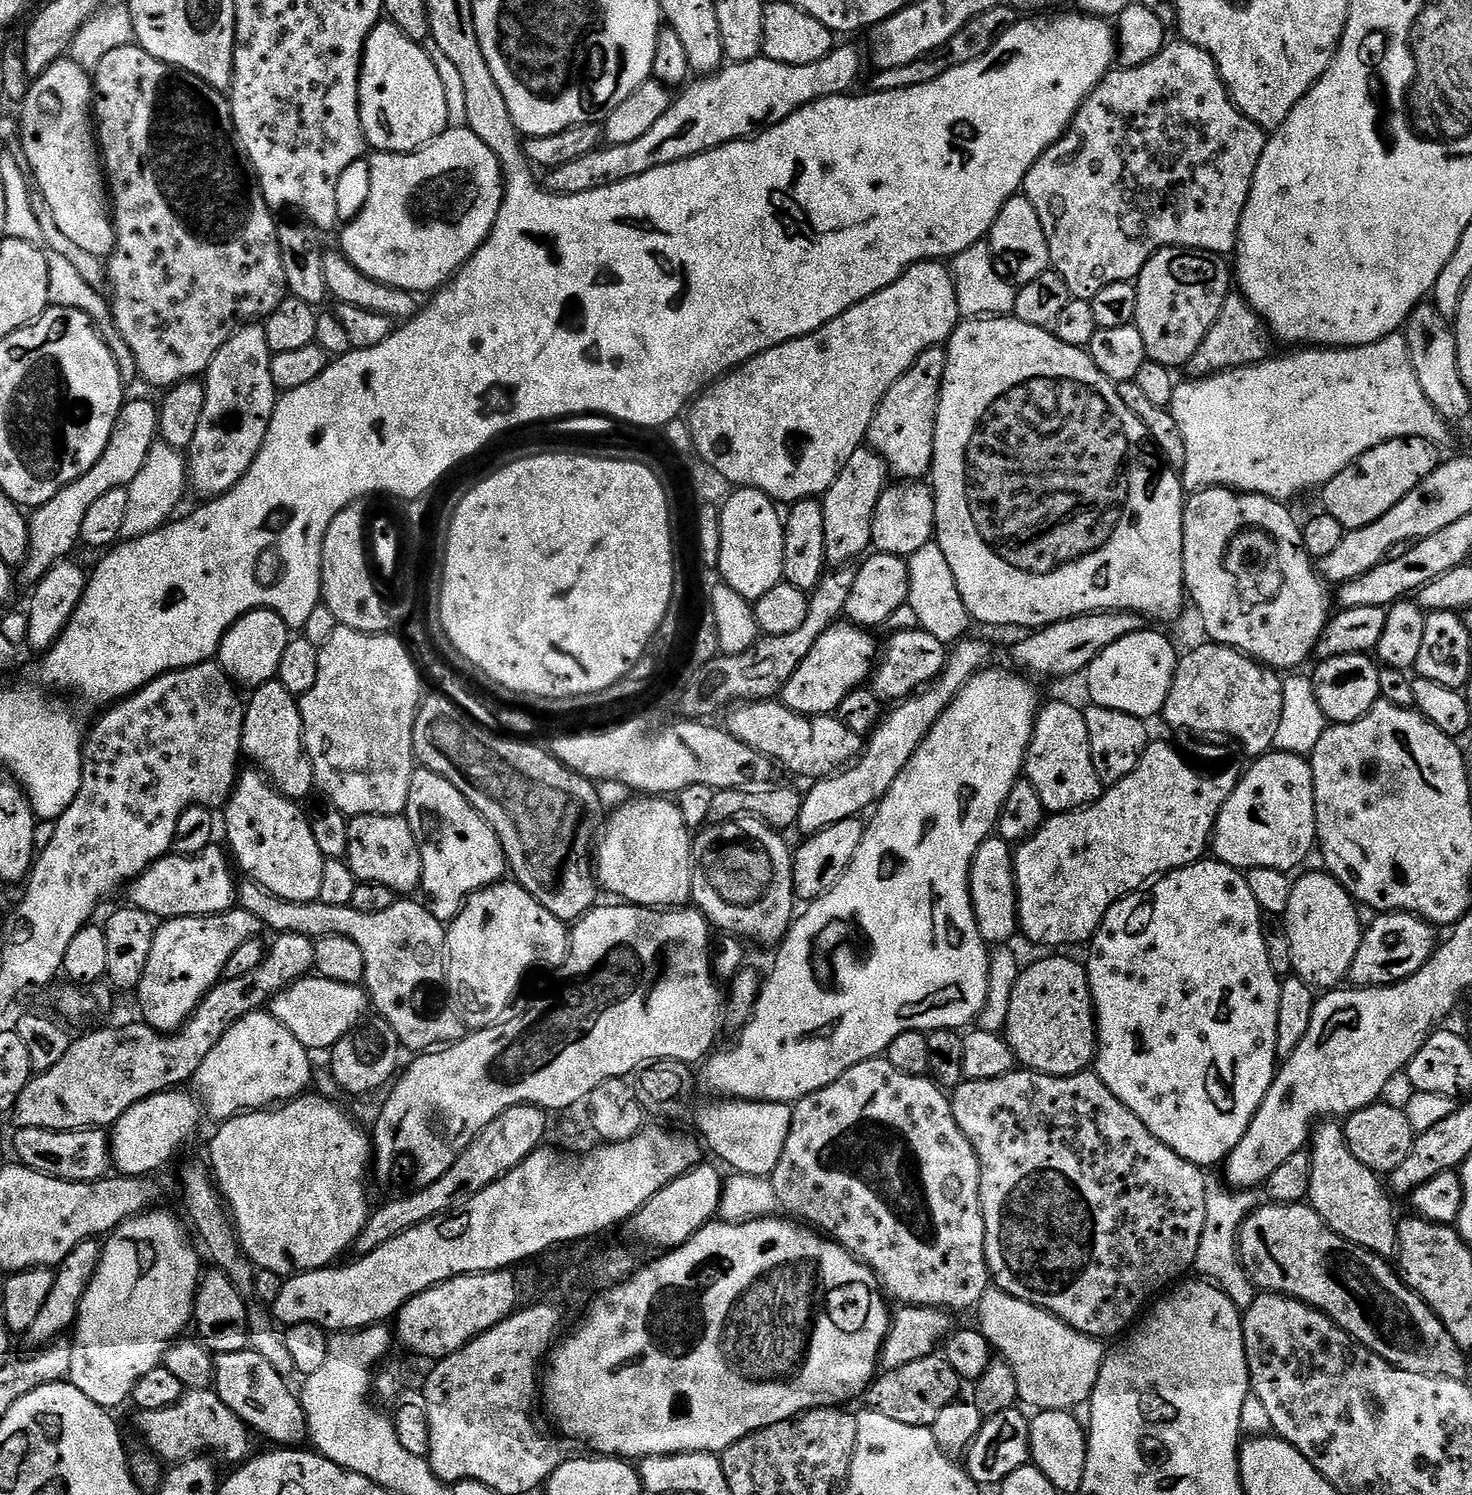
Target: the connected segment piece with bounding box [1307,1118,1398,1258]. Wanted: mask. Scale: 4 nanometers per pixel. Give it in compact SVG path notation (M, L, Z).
M1332 1118L1317 1123L1310 1133L1310 1155L1312 1165L1307 1203L1311 1204L1313 1210L1342 1238L1360 1244L1363 1248L1369 1248L1370 1251L1377 1252L1382 1257L1395 1257L1398 1252L1398 1216L1392 1213L1391 1198L1393 1197L1385 1181L1383 1184L1380 1181L1383 1179L1377 1173L1371 1172L1366 1166L1362 1166L1362 1162L1358 1162L1358 1158L1354 1158L1346 1142L1343 1123Z

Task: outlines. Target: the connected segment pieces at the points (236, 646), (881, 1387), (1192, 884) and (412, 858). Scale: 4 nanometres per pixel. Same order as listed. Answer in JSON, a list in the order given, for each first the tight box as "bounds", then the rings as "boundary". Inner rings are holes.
[{"bounds":[218,608,289,690],"boundary":[[[256,608],[241,616],[220,640],[218,663],[229,680],[237,685],[245,684],[248,690],[255,690],[267,680],[277,679],[276,671],[282,662],[282,653],[286,651],[289,639],[288,623],[278,613],[271,608]]]},{"bounds":[867,1355,962,1428],"boundary":[[[943,1355],[920,1356],[914,1362],[881,1371],[867,1389],[868,1400],[872,1403],[869,1405],[875,1411],[886,1414],[886,1418],[906,1422],[906,1426],[927,1428],[936,1421],[938,1414],[942,1414],[948,1404],[957,1399],[959,1392],[956,1391],[960,1384],[962,1385],[961,1376]]]},{"bounds":[1087,858,1281,1166],"boundary":[[[1201,858],[1184,868],[1165,872],[1143,890],[1129,892],[1117,904],[1112,904],[1087,948],[1088,981],[1096,1010],[1095,1075],[1112,1091],[1114,1098],[1121,1100],[1148,1127],[1150,1134],[1170,1146],[1182,1159],[1201,1166],[1226,1160],[1238,1142],[1242,1142],[1278,1071],[1276,1039],[1281,977],[1270,966],[1270,954],[1266,954],[1264,941],[1264,920],[1258,902],[1254,902],[1254,894],[1250,894],[1247,875],[1215,858]]]},{"bounds":[346,814,424,894],"boundary":[[[362,814],[351,817],[346,859],[357,881],[365,884],[382,884],[396,894],[412,894],[415,888],[421,887],[424,875],[422,854],[416,835],[403,815]]]}]

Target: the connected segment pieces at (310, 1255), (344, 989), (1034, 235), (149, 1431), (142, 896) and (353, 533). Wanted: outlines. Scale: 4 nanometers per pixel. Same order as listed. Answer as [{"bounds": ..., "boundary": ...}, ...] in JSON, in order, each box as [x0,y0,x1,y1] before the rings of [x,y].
[{"bounds":[210,1094,374,1278],"boundary":[[[301,1094],[295,1099],[281,1103],[279,1106],[269,1106],[263,1107],[259,1110],[242,1111],[239,1114],[230,1117],[228,1120],[223,1121],[223,1123],[217,1127],[220,1129],[217,1130],[216,1137],[214,1137],[212,1140],[212,1160],[210,1159],[210,1168],[214,1173],[214,1179],[219,1187],[220,1193],[222,1193],[225,1198],[226,1207],[228,1211],[232,1213],[232,1219],[236,1222],[236,1233],[240,1235],[241,1246],[244,1247],[248,1259],[252,1261],[253,1265],[255,1265],[257,1269],[266,1268],[268,1270],[274,1270],[280,1276],[285,1278],[298,1272],[307,1272],[310,1268],[326,1268],[329,1267],[329,1265],[331,1265],[333,1262],[339,1261],[341,1259],[339,1256],[342,1255],[347,1248],[349,1251],[349,1249],[355,1245],[358,1234],[362,1234],[362,1230],[366,1226],[366,1222],[368,1221],[368,1217],[370,1215],[370,1207],[368,1208],[368,1176],[370,1180],[370,1169],[373,1167],[374,1157],[372,1155],[372,1138],[369,1129],[367,1127],[363,1128],[363,1126],[360,1125],[359,1122],[356,1121],[346,1109],[339,1108],[334,1101],[327,1100],[327,1098],[324,1096],[308,1095],[309,1094]]]},{"bounds":[266,974,370,1050],"boundary":[[[309,974],[281,989],[268,1001],[266,1008],[298,1038],[304,1048],[328,1050],[365,1019],[364,1011],[369,1011],[370,997],[359,983],[345,984],[338,980],[327,980],[319,974]]]},{"bounds":[986,194,1052,286],"boundary":[[[1023,194],[1011,196],[1005,202],[986,237],[986,243],[992,248],[998,274],[1013,286],[1034,282],[1034,278],[1049,271],[1052,263],[1046,230],[1042,230],[1042,222],[1038,222],[1038,210],[1034,210],[1028,197]]]},{"bounds":[136,1387,249,1466],"boundary":[[[189,1387],[173,1404],[165,1408],[146,1408],[136,1414],[140,1436],[148,1443],[145,1444],[147,1451],[161,1461],[179,1462],[192,1456],[211,1454],[217,1461],[225,1460],[231,1466],[236,1466],[249,1455],[248,1425],[220,1401],[220,1396],[211,1387]]]},{"bounds":[128,846,238,918],"boundary":[[[209,846],[203,852],[195,854],[169,854],[160,860],[152,861],[140,876],[131,881],[128,896],[135,907],[154,918],[171,918],[173,916],[213,916],[218,912],[229,911],[238,900],[238,880],[232,877],[234,864],[229,853],[223,847]]]},{"bounds":[322,503,390,633],"boundary":[[[363,503],[346,505],[330,522],[326,530],[326,538],[322,546],[322,604],[330,615],[336,619],[337,625],[353,628],[359,632],[383,633],[389,627],[390,621],[384,617],[382,606],[384,600],[376,600],[376,592],[372,592],[372,584],[368,584],[368,572],[364,572],[364,552],[360,549],[360,519],[365,516]]]}]

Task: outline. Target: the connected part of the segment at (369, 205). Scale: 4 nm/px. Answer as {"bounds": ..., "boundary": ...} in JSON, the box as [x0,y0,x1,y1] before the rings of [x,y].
{"bounds":[339,126,504,294],"boundary":[[[467,126],[449,127],[439,138],[430,141],[423,148],[417,148],[414,152],[376,152],[373,157],[368,164],[368,197],[364,200],[364,209],[348,225],[347,223],[343,225],[345,228],[340,236],[339,251],[349,264],[362,274],[366,274],[366,278],[374,278],[374,282],[382,282],[402,292],[435,294],[445,287],[448,281],[464,267],[464,263],[484,245],[484,239],[488,237],[498,218],[498,210],[504,201],[504,176],[500,173],[498,158],[494,150],[490,150],[490,146],[486,146],[486,142],[482,142],[482,138],[478,138],[478,134],[471,132]]]}

